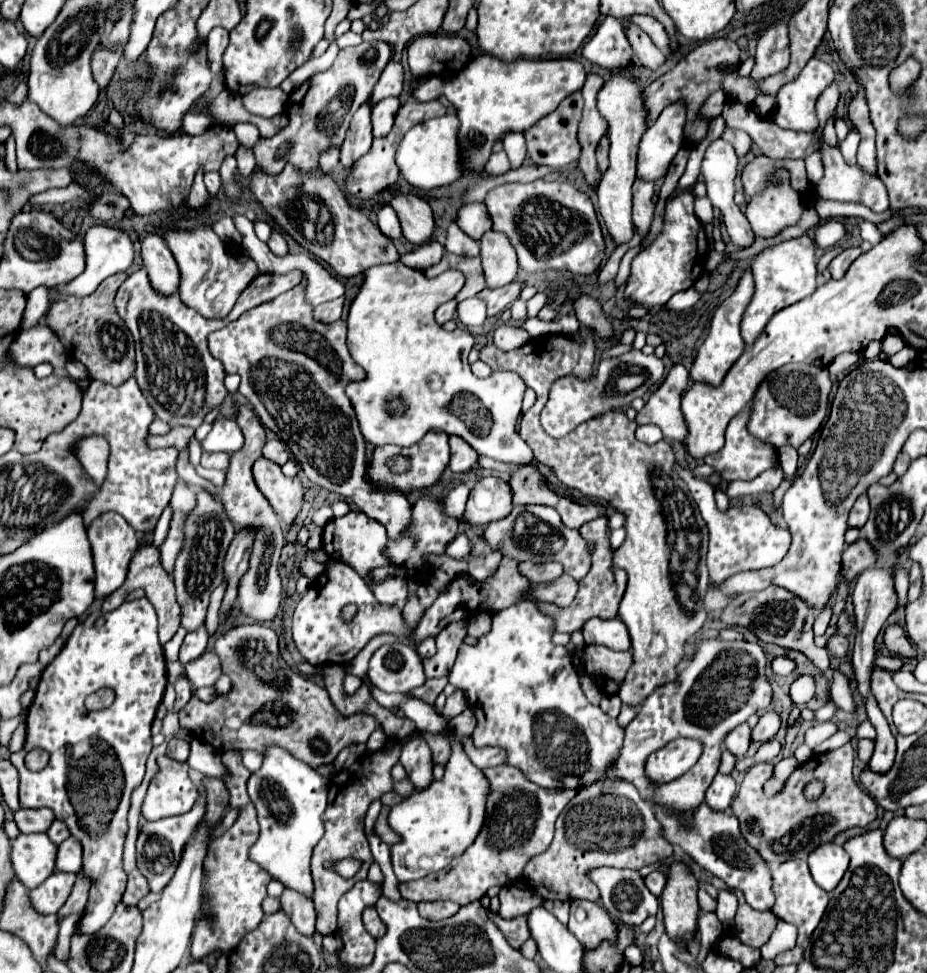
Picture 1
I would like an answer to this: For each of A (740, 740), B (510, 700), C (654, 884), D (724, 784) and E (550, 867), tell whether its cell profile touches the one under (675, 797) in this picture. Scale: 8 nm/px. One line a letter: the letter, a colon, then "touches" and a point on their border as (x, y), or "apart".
A: touches (730, 732)
B: touches (617, 754)
C: apart
D: touches (707, 787)
E: touches (634, 787)

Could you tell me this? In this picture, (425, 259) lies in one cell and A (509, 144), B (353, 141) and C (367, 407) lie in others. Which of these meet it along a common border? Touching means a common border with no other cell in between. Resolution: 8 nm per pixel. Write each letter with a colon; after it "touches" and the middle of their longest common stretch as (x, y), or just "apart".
A: apart
B: apart
C: touches (410, 267)

